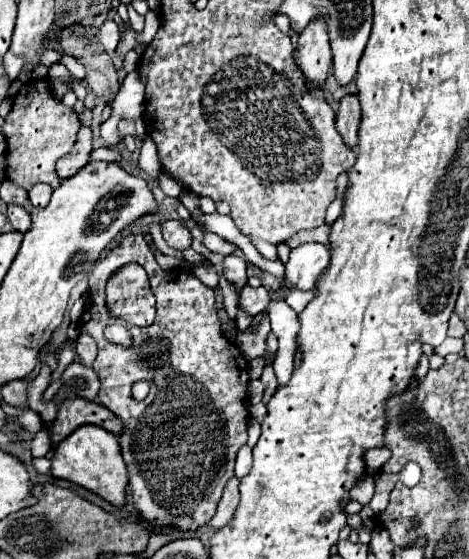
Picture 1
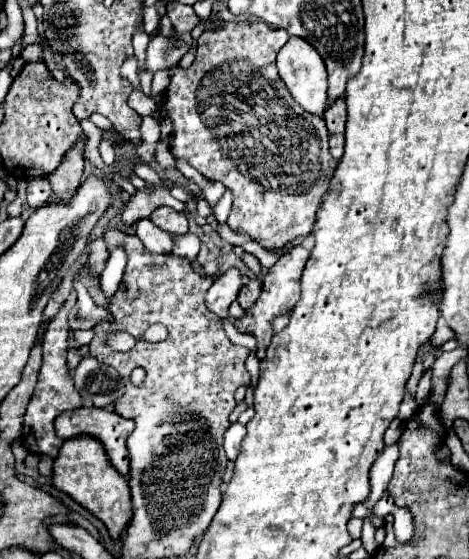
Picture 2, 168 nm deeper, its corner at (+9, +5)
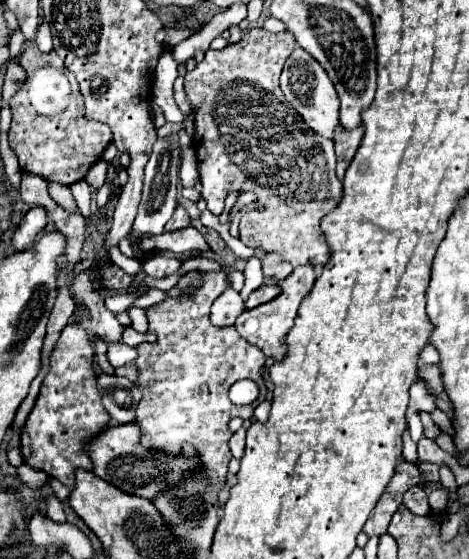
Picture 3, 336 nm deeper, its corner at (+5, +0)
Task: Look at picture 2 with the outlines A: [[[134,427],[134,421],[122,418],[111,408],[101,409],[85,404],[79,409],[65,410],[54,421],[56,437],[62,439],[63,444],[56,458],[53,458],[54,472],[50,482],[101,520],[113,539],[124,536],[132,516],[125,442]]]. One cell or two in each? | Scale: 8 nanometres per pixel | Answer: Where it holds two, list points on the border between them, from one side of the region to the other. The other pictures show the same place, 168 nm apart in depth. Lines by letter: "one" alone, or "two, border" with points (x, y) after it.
A: two, border (63, 440), (79, 435), (96, 438), (103, 446), (104, 452), (111, 464), (126, 477)

